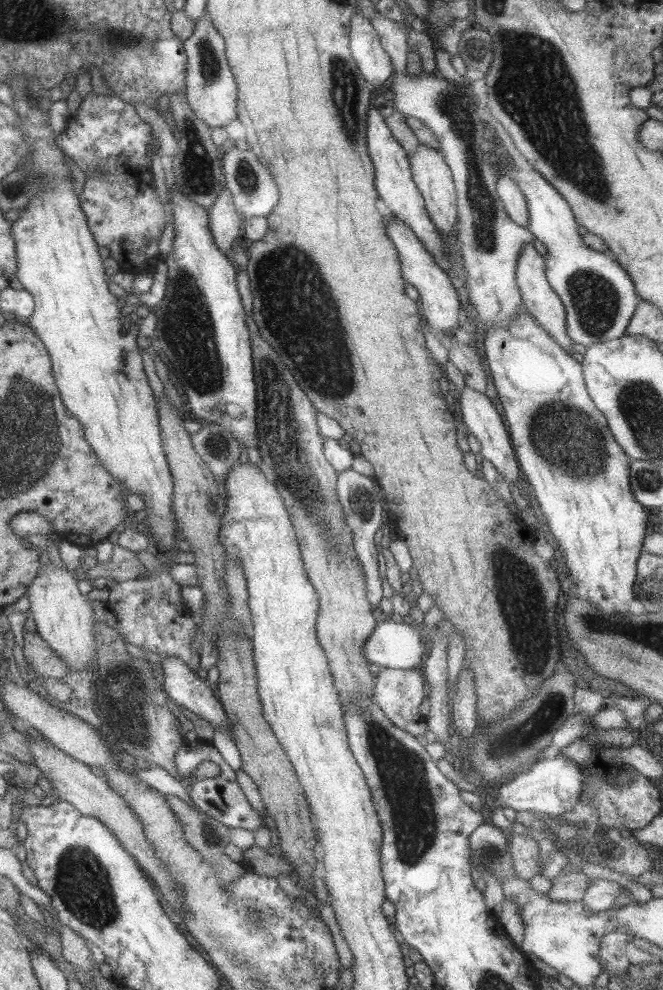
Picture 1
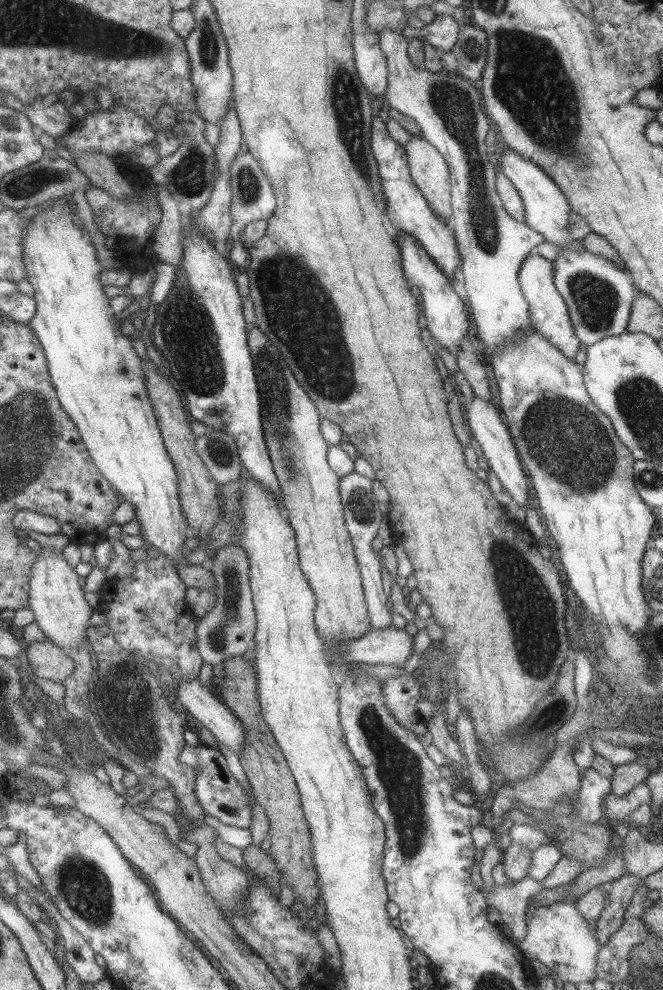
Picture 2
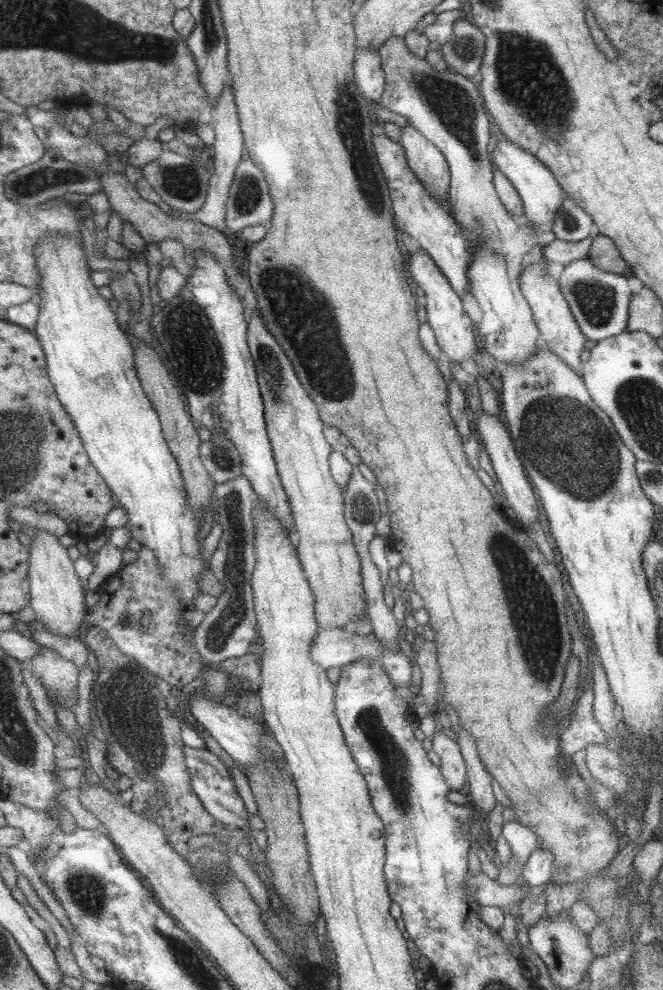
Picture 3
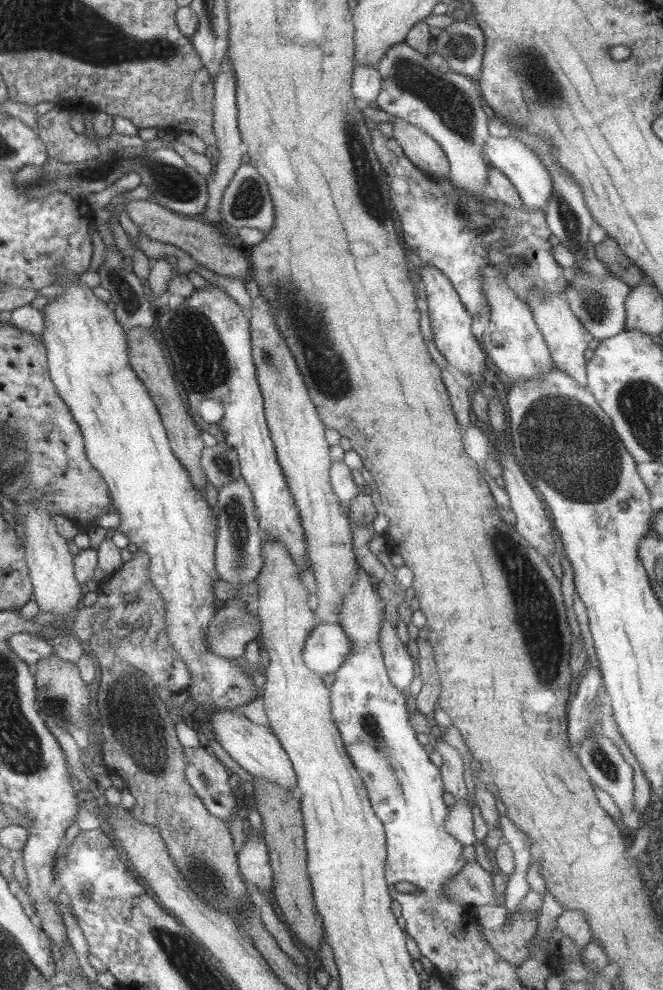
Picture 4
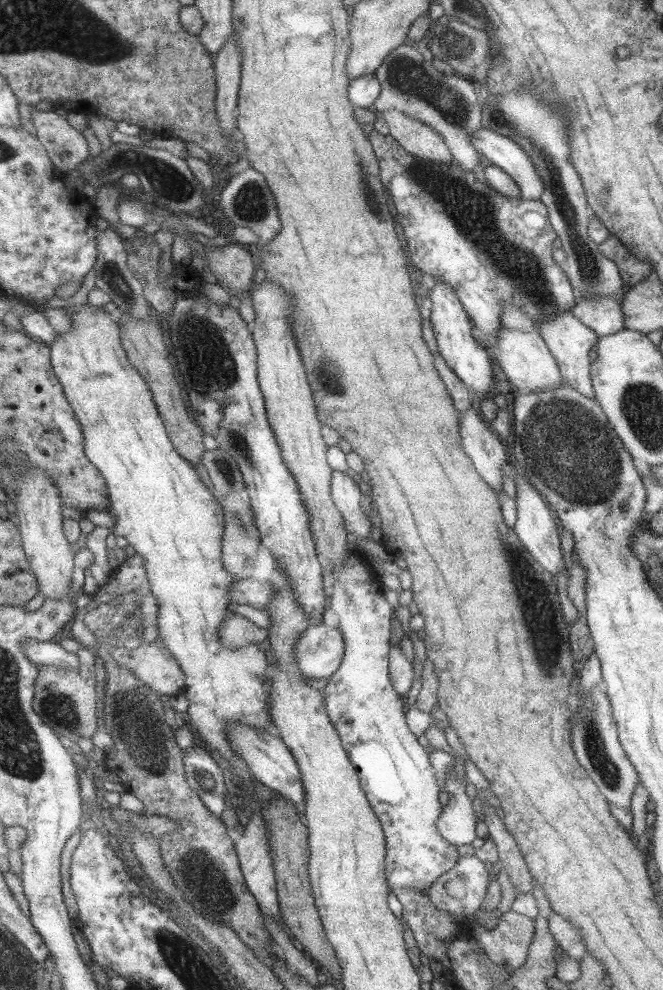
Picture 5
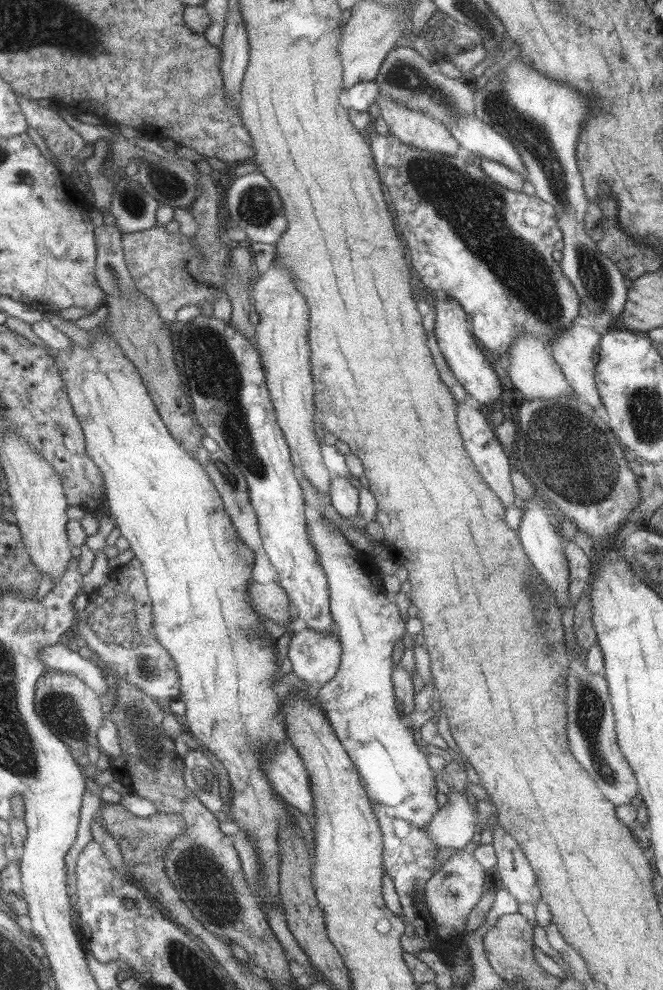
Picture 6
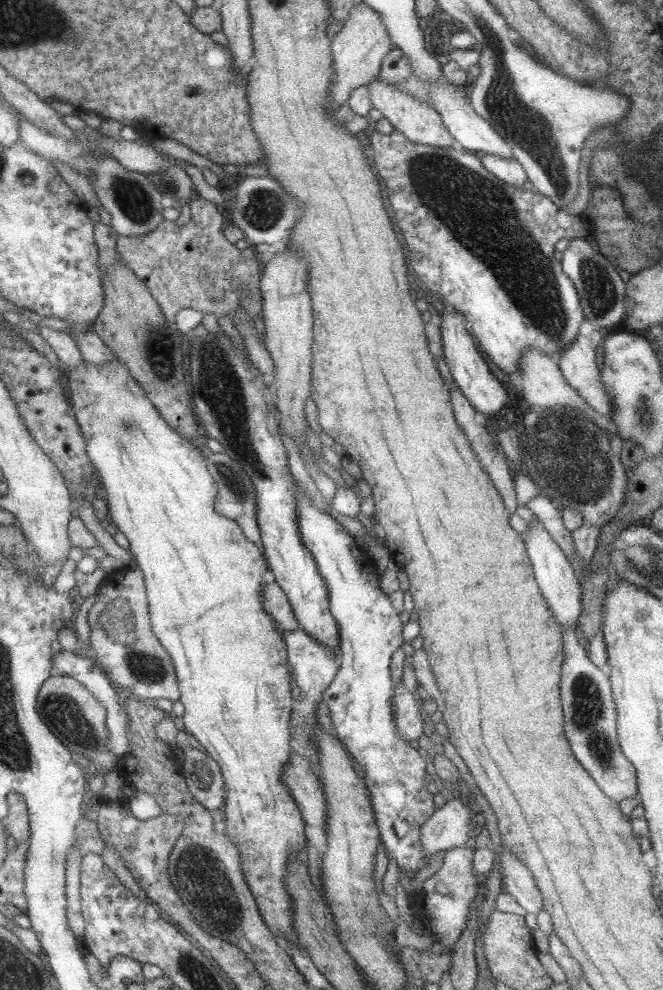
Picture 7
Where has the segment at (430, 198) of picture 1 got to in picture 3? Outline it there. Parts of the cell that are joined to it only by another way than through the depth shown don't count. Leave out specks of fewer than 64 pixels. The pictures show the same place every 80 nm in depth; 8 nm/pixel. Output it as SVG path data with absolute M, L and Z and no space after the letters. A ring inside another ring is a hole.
M411 125L401 126L398 143L403 147L409 170L435 200L447 203L450 187L448 164L441 151L425 140L423 135Z

